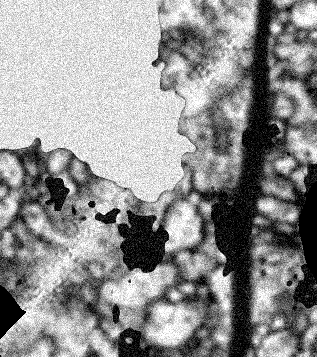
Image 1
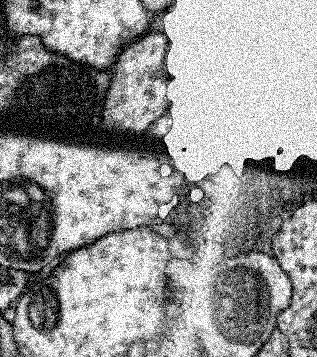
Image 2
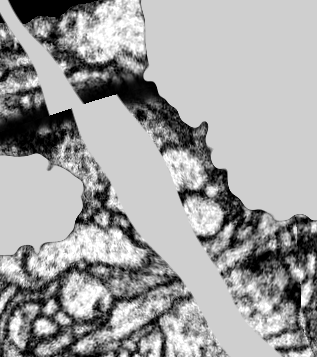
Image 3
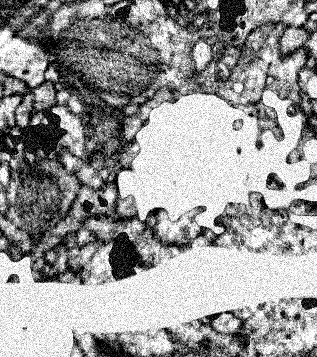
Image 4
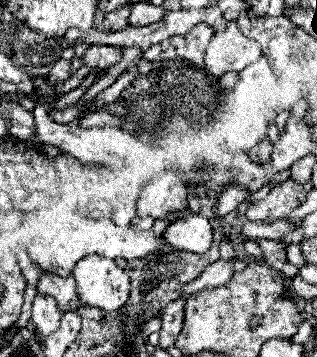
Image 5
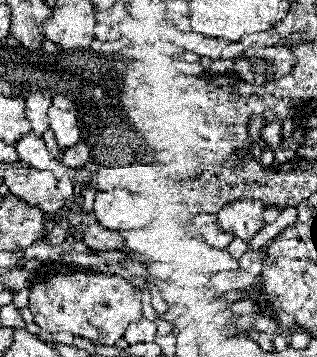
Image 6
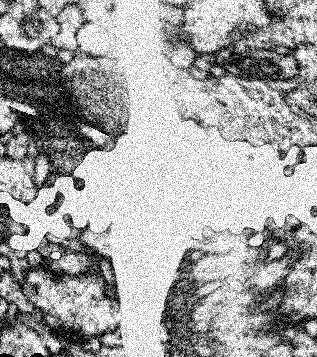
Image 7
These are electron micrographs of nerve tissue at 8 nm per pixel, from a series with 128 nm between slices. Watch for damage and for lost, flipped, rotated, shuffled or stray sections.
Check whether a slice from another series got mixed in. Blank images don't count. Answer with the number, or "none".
2

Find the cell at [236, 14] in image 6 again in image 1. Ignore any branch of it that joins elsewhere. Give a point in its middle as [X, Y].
[173, 3]

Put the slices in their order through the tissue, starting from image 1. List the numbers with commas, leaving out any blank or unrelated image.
1, 4, 7, 6, 3, 5

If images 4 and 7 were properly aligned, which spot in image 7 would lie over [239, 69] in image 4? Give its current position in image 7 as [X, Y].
[284, 83]

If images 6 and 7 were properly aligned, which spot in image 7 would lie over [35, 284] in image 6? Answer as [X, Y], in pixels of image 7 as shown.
[14, 281]

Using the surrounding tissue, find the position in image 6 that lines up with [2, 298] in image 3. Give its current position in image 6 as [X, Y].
[276, 294]

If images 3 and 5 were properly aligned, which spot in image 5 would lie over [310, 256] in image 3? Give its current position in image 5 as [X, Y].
[302, 304]

